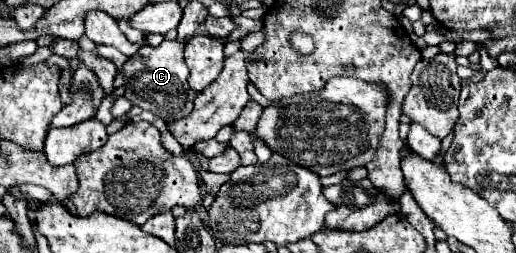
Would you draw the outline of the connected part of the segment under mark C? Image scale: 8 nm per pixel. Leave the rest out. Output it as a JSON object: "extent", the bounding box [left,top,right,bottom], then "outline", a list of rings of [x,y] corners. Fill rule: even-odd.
{"extent":[123,40,197,122],"outline":[[[163,40],[159,46],[141,46],[135,56],[123,66],[125,74],[125,96],[131,104],[141,106],[141,110],[151,110],[155,116],[171,122],[185,118],[191,112],[191,104],[197,98],[197,92],[187,86],[189,68],[183,60],[183,42]]]}

